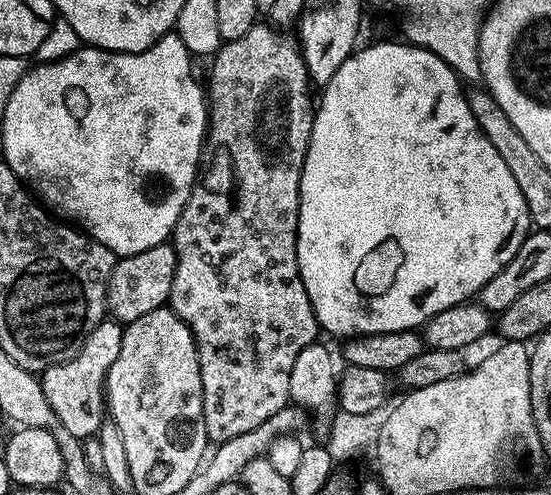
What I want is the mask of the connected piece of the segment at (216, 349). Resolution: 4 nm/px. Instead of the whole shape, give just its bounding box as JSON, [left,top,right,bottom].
[168,23,320,445]

